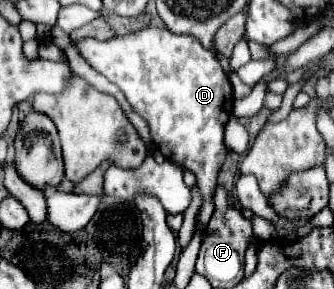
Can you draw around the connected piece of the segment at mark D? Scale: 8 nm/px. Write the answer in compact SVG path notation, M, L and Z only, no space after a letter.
M146 27L138 33L114 37L110 41L84 37L82 41L74 41L74 47L92 69L96 69L100 75L104 75L108 81L120 87L132 109L148 121L154 145L162 151L162 155L198 177L198 189L202 195L198 227L206 227L214 209L212 197L216 189L218 171L228 155L228 149L224 145L224 127L232 113L232 85L216 55L210 49L204 49L200 41L196 41L196 37L192 35L174 35L172 31L158 27Z

